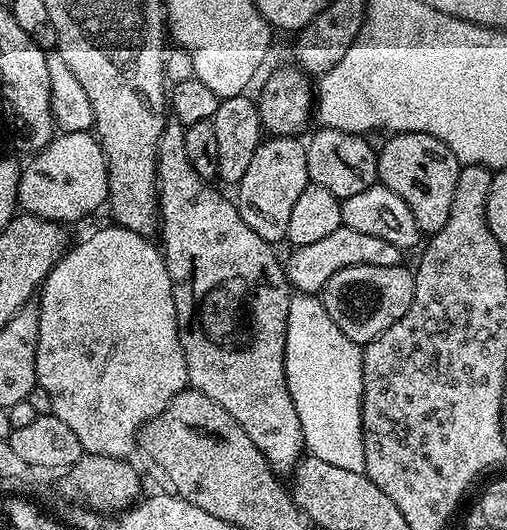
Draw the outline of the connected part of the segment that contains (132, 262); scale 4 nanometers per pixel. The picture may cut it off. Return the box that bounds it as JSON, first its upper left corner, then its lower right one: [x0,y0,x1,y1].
[36,225,189,458]

